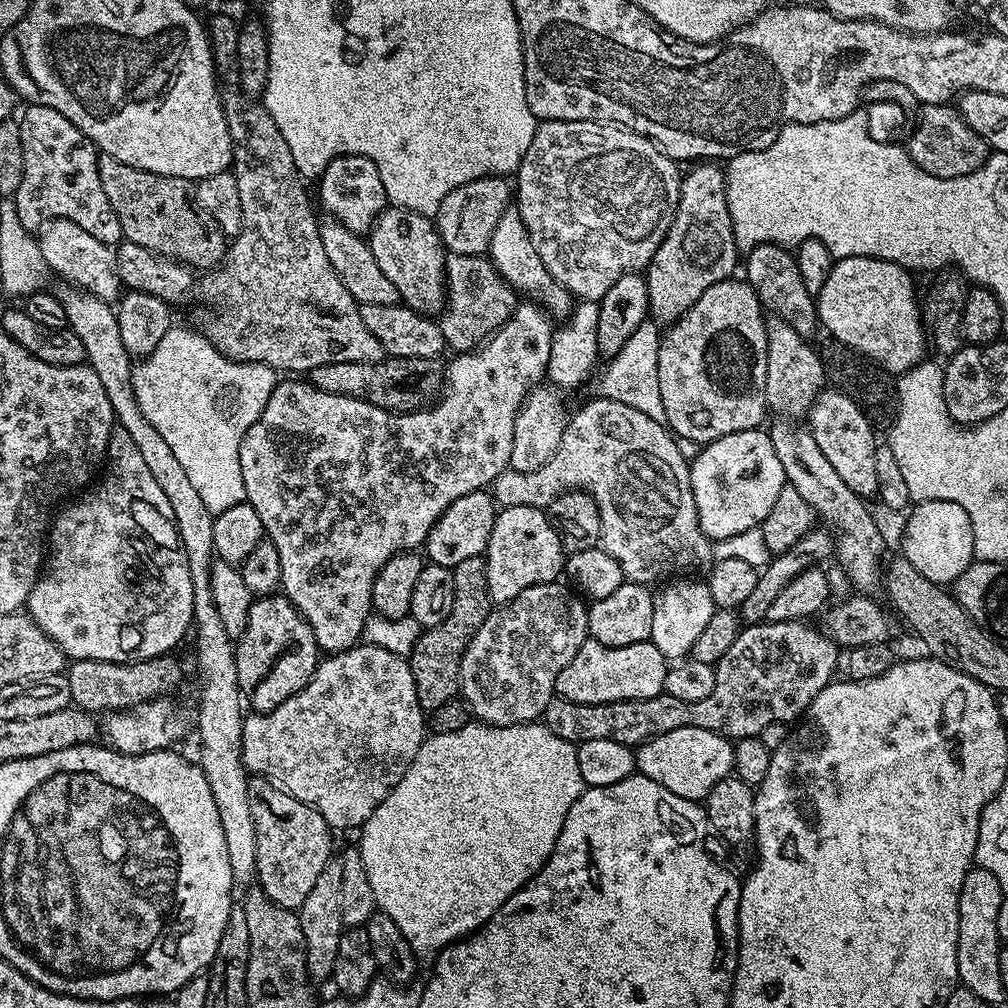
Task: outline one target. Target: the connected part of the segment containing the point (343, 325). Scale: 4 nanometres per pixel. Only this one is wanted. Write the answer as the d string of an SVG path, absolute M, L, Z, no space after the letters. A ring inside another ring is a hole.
M239 90L223 93L222 103L224 105L224 117L228 123L230 138L232 139L232 168L238 182L238 199L242 202L242 230L231 241L219 267L211 274L205 275L208 277L201 284L199 281L198 296L200 292L200 300L204 303L204 309L200 312L198 331L224 356L251 364L268 364L280 374L292 374L292 342L294 342L294 350L308 350L304 356L324 358L322 362L318 362L318 366L326 366L334 362L378 362L385 359L386 353L378 342L378 338L374 338L374 334L370 334L370 330L366 330L366 322L362 322L360 305L352 297L350 290L346 290L346 286L342 286L342 278L338 278L338 274L334 274L334 266L330 266L330 258L326 258L326 249L322 247L322 238L319 236L318 242L314 242L312 238L300 236L292 228L292 171L296 167L294 166L294 154L290 154L290 146L286 146L286 138L282 138L282 130L278 130L278 122L274 122L274 118L266 111L263 103L245 96Z

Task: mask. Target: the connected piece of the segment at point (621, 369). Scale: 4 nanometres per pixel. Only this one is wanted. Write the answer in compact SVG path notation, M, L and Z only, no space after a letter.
M646 322L638 326L634 334L630 334L630 342L618 350L618 354L607 361L604 373L600 376L599 395L606 400L626 402L626 406L634 406L634 410L642 410L646 418L654 418L654 422L666 425L666 410L662 406L662 393L658 391L658 350L660 349L661 325Z

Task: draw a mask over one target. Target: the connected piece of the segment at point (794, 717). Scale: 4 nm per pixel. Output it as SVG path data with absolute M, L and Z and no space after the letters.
M803 620L774 622L741 627L734 646L715 664L716 685L702 701L683 701L667 694L622 702L570 702L570 698L552 695L546 702L542 723L558 738L577 746L594 738L613 739L629 746L639 746L658 734L682 726L714 730L735 742L747 736L758 736L771 724L796 722L808 711L827 684L833 683L842 660L836 641L823 631L811 628Z

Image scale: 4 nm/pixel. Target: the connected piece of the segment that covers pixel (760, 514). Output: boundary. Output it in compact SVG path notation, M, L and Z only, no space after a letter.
M763 427L738 430L717 440L709 440L690 462L690 486L694 490L694 506L698 510L702 534L715 542L722 538L734 538L734 534L742 534L742 530L760 527L766 514L770 514L778 494L782 494L785 483L782 462L778 462L778 454L774 454L774 442L770 442Z

